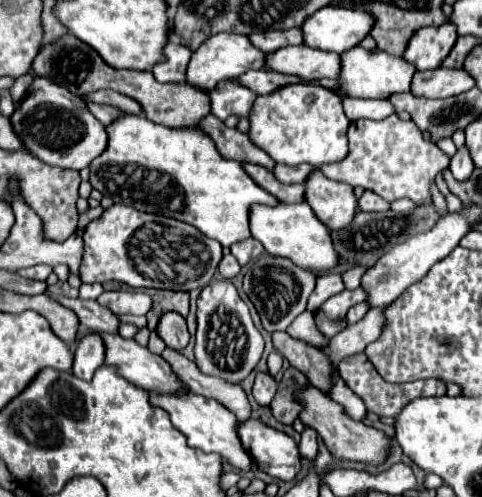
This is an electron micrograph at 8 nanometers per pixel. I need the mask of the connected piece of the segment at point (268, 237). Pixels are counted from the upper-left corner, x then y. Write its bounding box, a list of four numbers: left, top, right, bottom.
[249,202,339,270]

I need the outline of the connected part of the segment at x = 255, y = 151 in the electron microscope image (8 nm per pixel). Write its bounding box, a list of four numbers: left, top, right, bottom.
[199,114,275,170]

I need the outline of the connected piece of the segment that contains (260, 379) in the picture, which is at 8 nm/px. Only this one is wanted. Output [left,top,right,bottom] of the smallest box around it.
[253,372,277,406]

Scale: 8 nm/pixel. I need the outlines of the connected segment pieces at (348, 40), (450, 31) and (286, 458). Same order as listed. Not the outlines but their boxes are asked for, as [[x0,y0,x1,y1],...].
[[303,6,375,54],[403,22,457,70],[239,418,299,480]]

